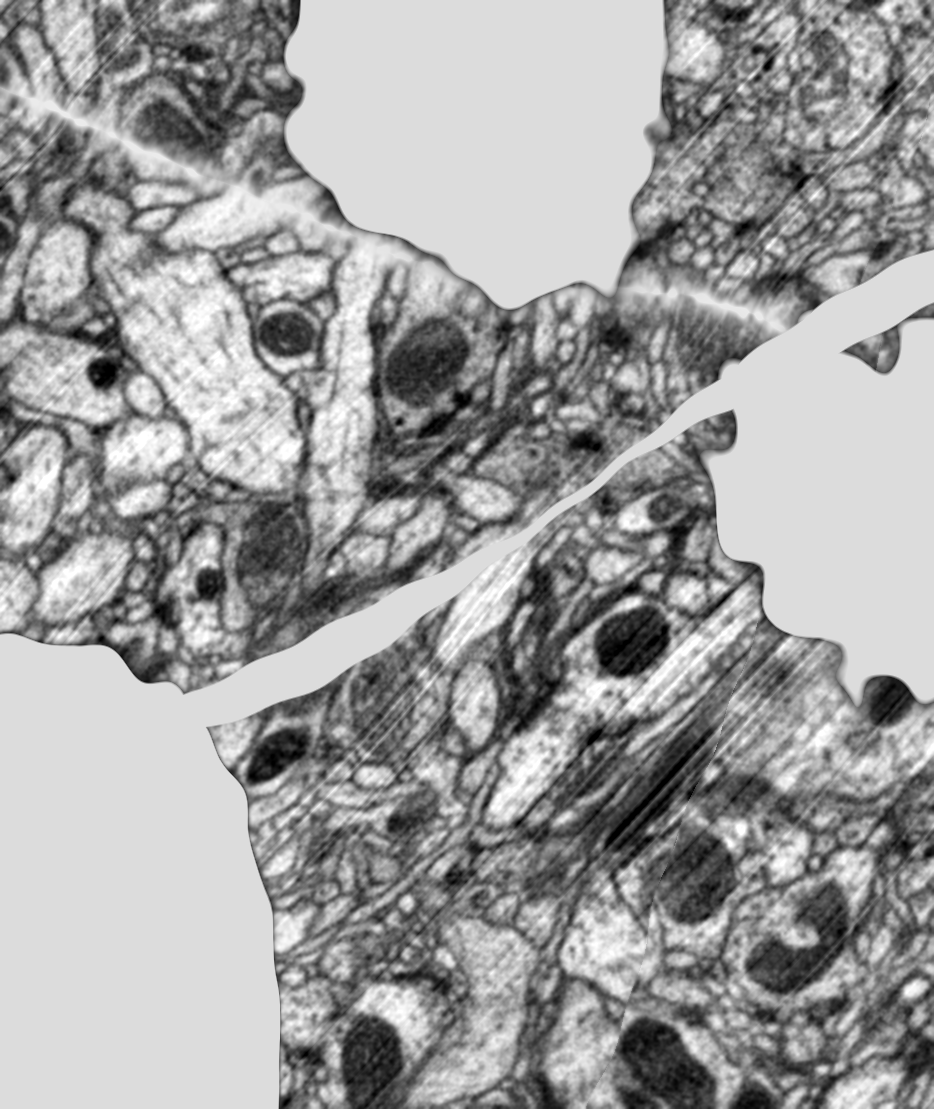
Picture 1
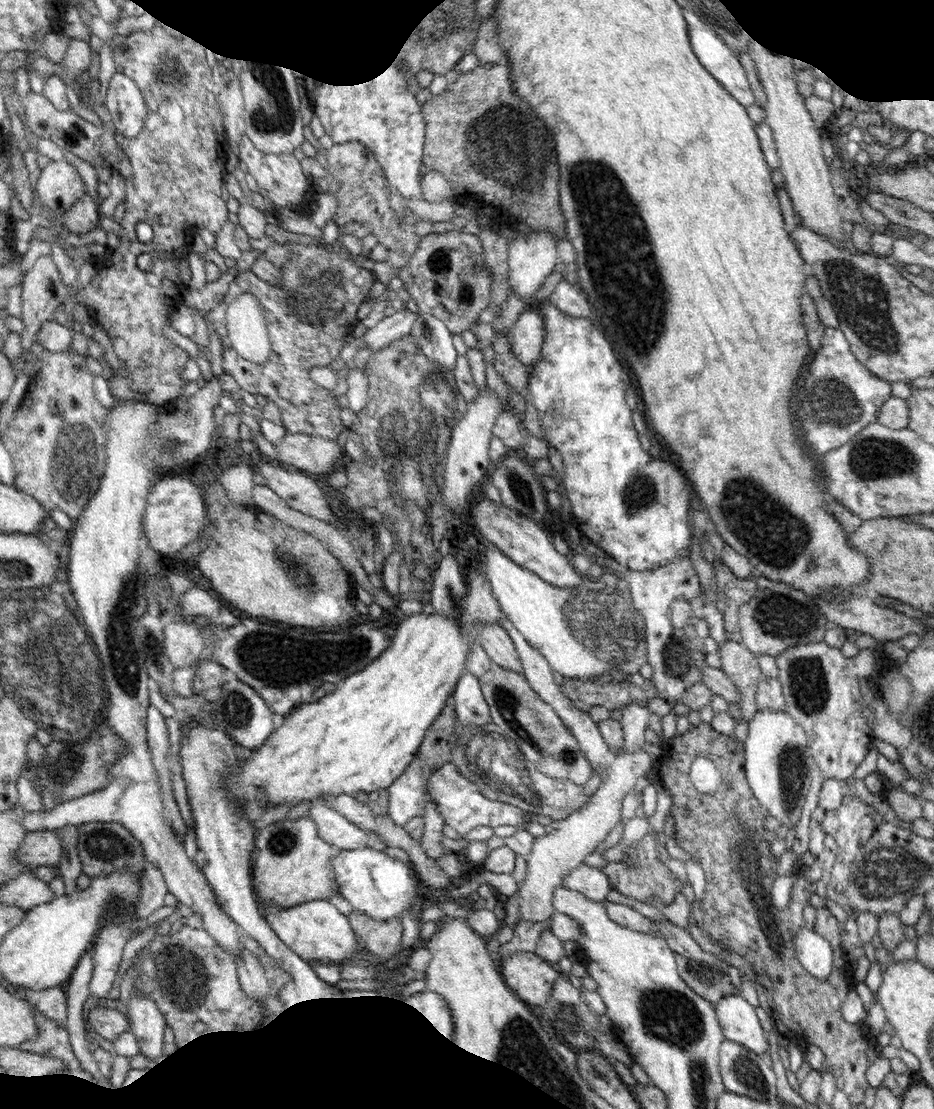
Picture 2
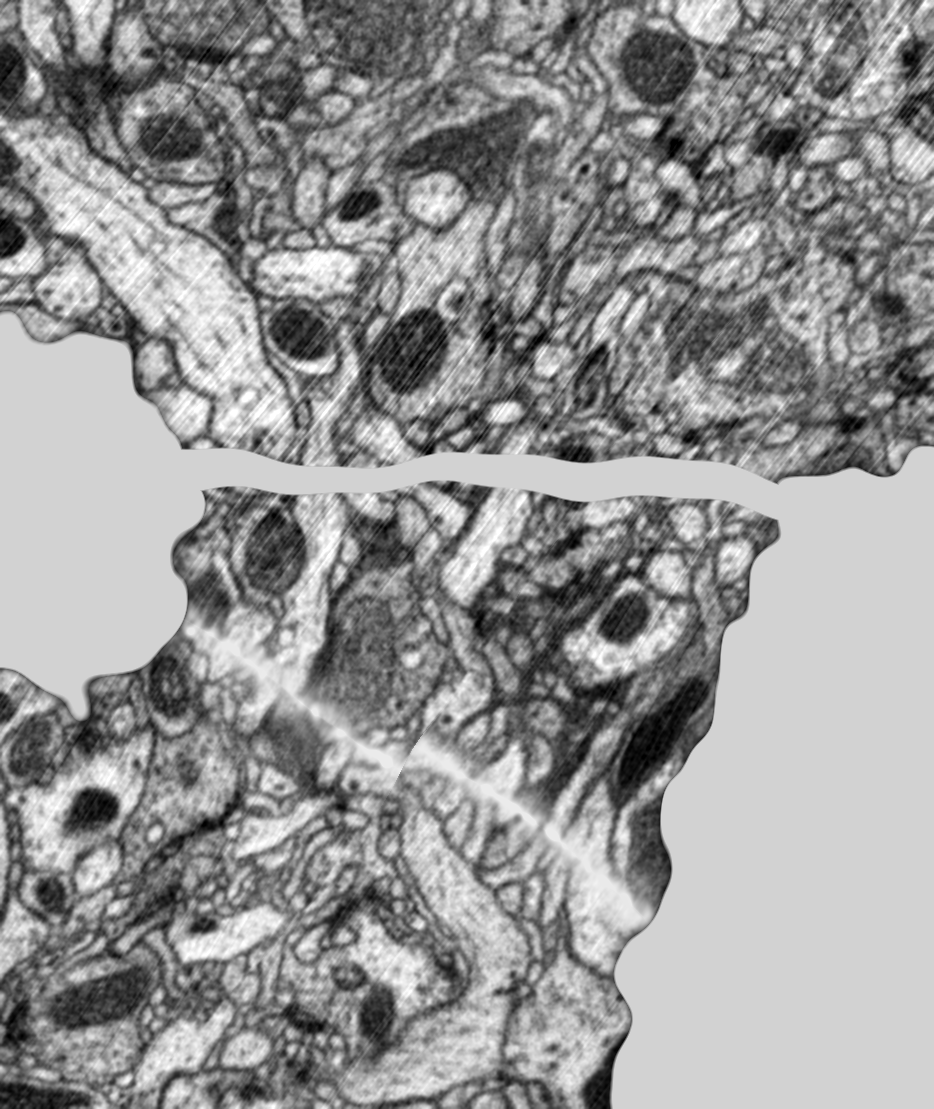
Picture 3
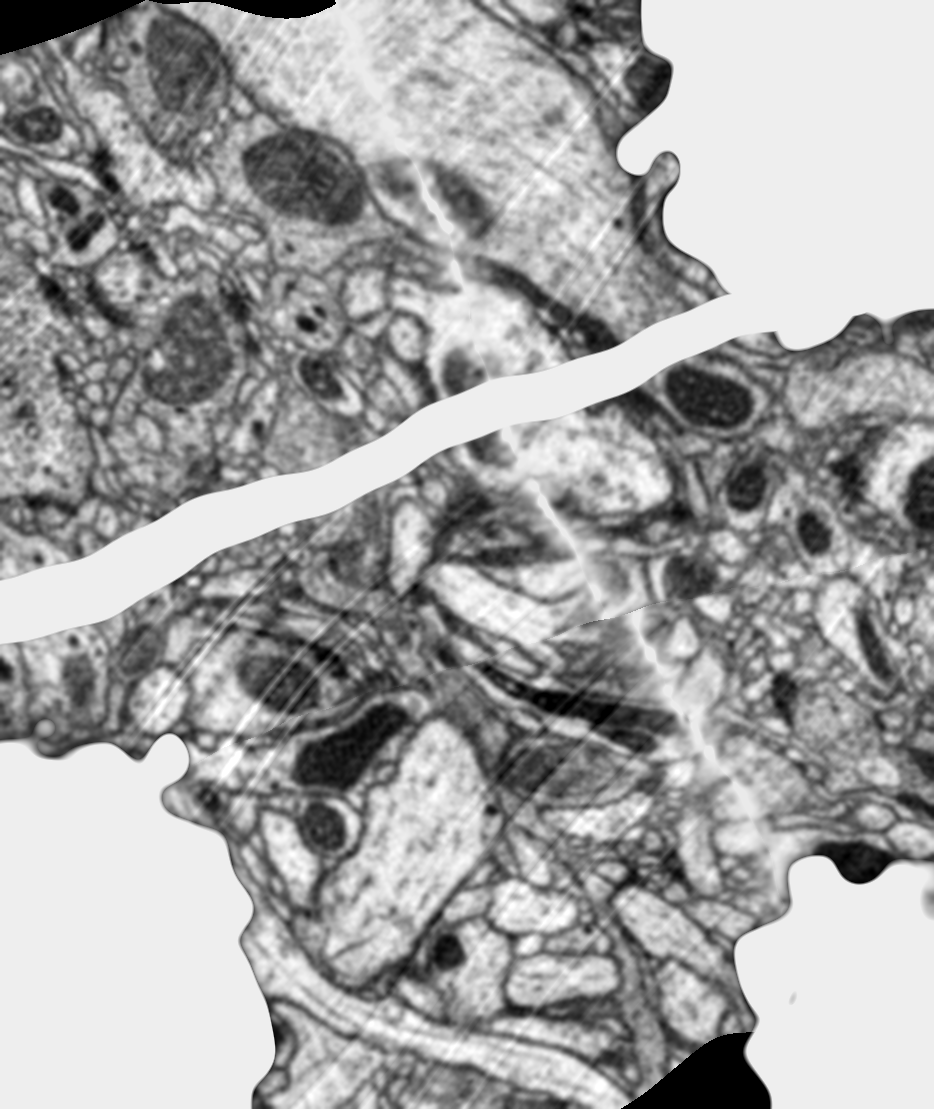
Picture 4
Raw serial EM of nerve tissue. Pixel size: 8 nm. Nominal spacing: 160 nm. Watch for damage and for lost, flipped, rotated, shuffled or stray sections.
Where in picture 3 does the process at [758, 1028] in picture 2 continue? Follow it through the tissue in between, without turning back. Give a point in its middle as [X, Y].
[100, 868]

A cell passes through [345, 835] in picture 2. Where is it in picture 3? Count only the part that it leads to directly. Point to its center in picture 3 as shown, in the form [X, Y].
[154, 361]

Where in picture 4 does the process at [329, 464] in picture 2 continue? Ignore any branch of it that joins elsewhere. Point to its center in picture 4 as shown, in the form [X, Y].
[242, 584]

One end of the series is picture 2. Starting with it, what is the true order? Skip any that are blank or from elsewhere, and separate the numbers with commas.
2, 4, 1, 3

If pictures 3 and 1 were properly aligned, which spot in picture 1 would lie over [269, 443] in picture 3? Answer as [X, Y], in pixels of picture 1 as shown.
[266, 455]

